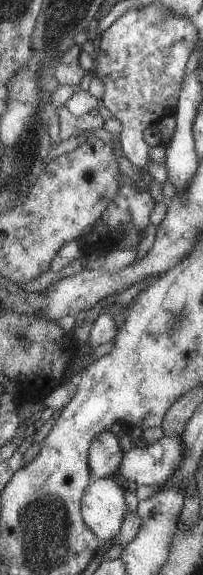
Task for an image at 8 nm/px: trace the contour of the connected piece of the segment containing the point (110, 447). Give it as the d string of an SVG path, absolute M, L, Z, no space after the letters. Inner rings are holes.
M102 432L91 440L87 450L89 479L95 481L102 477L110 477L119 467L121 456L120 446L116 440L116 432Z

